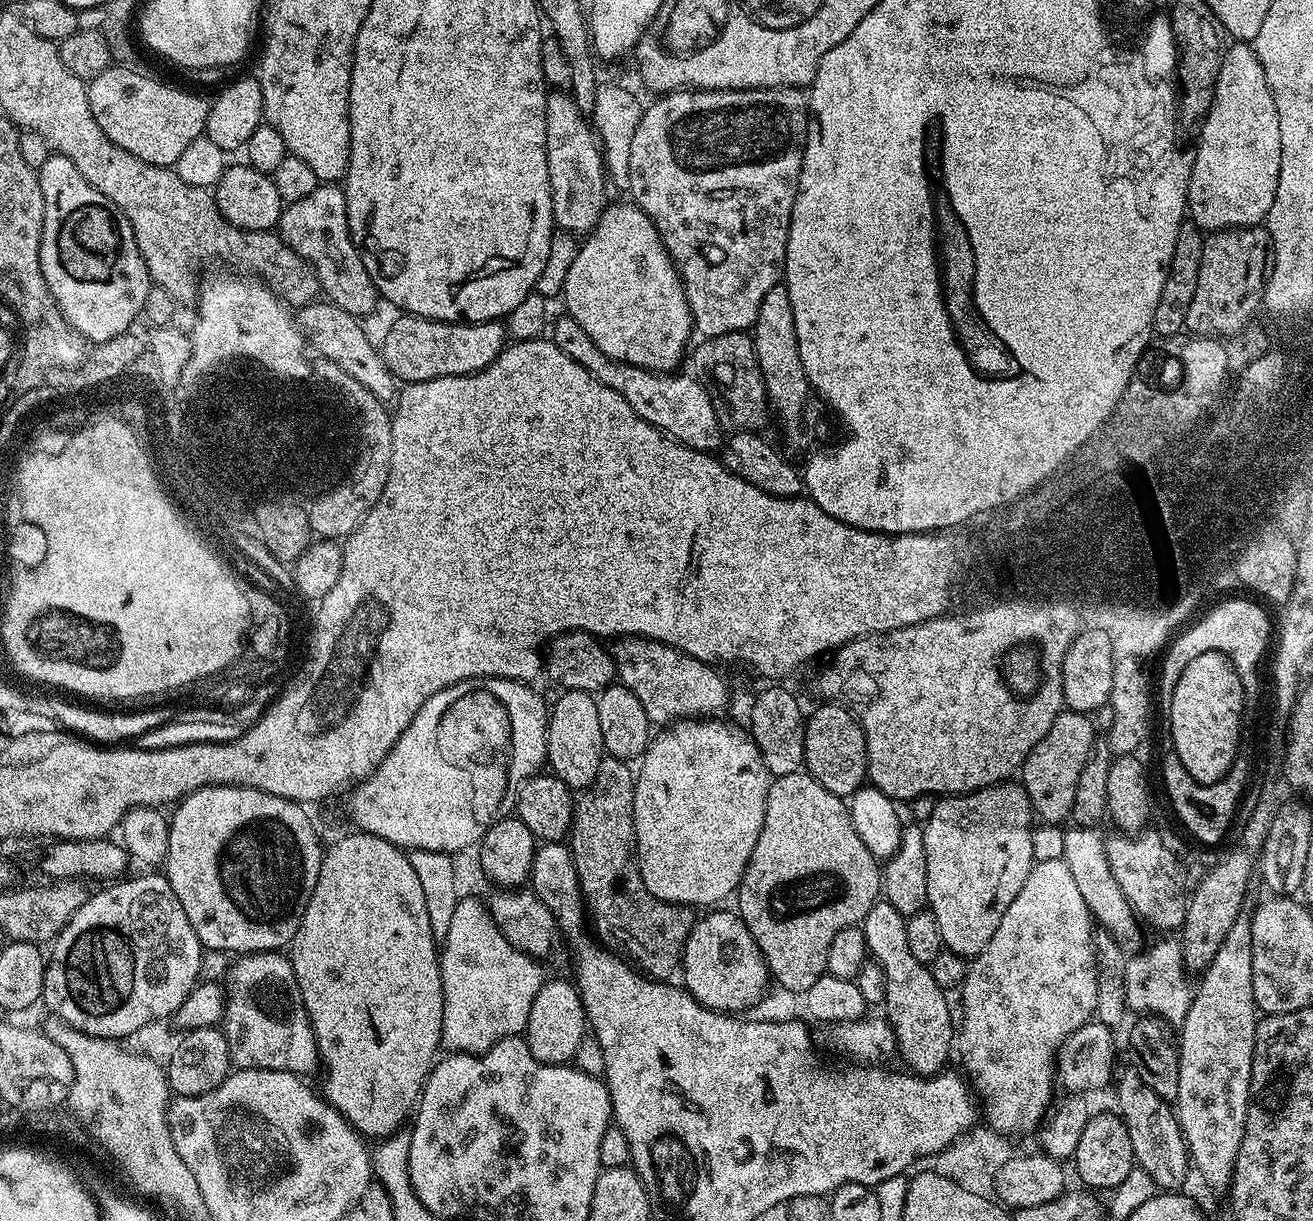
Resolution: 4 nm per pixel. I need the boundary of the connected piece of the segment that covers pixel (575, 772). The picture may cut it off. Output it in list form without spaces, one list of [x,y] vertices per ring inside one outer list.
[[[564,690],[559,693],[548,712],[547,767],[571,790],[589,788],[605,758],[602,729],[598,718],[596,696],[582,690]]]

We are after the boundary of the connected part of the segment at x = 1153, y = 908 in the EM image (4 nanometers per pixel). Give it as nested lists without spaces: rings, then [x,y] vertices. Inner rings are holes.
[[[1148,831],[1109,835],[1104,842],[1106,858],[1114,878],[1118,878],[1118,886],[1122,886],[1122,894],[1126,894],[1133,912],[1143,923],[1145,920],[1152,928],[1179,929],[1188,909],[1186,888],[1184,892],[1184,884],[1180,881],[1182,868],[1177,853],[1164,843],[1159,831]]]

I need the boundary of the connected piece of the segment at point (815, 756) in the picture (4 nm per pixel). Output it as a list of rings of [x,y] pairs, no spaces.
[[[824,702],[807,717],[804,725],[804,768],[809,776],[815,778],[830,794],[841,798],[850,798],[859,788],[865,787],[868,774],[868,743],[864,731],[860,729],[860,721],[844,707],[835,702]]]

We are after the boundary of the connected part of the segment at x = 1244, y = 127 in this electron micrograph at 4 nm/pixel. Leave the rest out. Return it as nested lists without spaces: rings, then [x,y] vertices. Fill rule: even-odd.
[[[1248,42],[1227,45],[1222,70],[1214,90],[1214,102],[1198,129],[1200,141],[1194,147],[1193,170],[1188,187],[1187,215],[1191,223],[1211,234],[1225,228],[1251,228],[1267,221],[1274,194],[1278,190],[1278,170],[1282,166],[1282,134],[1278,134],[1278,110],[1274,110],[1274,94],[1266,82],[1266,70],[1258,62],[1255,47]]]

